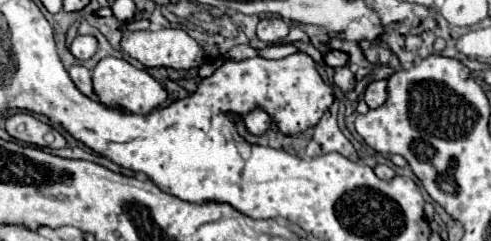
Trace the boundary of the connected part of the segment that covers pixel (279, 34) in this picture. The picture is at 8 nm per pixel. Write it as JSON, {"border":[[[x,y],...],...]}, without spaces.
{"border":[[[263,17],[257,25],[257,37],[267,43],[281,43],[289,33],[289,25],[281,17]]]}

